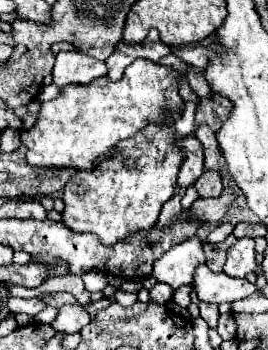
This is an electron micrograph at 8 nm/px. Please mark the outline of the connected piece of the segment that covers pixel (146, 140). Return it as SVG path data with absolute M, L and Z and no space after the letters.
M170 121L160 125L148 125L132 139L122 141L120 153L110 159L104 159L94 171L78 171L64 187L62 201L66 207L62 211L62 223L78 233L94 233L102 245L114 245L118 241L124 241L128 235L154 227L162 205L174 195L176 175L184 159L184 155L176 149L176 141L170 137L172 133L174 127Z

